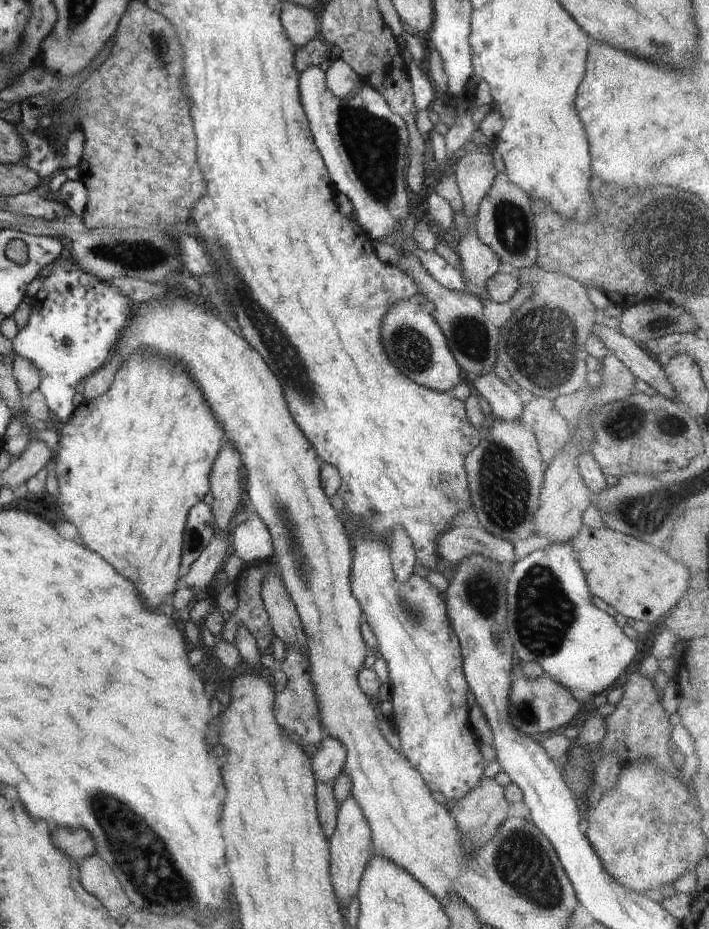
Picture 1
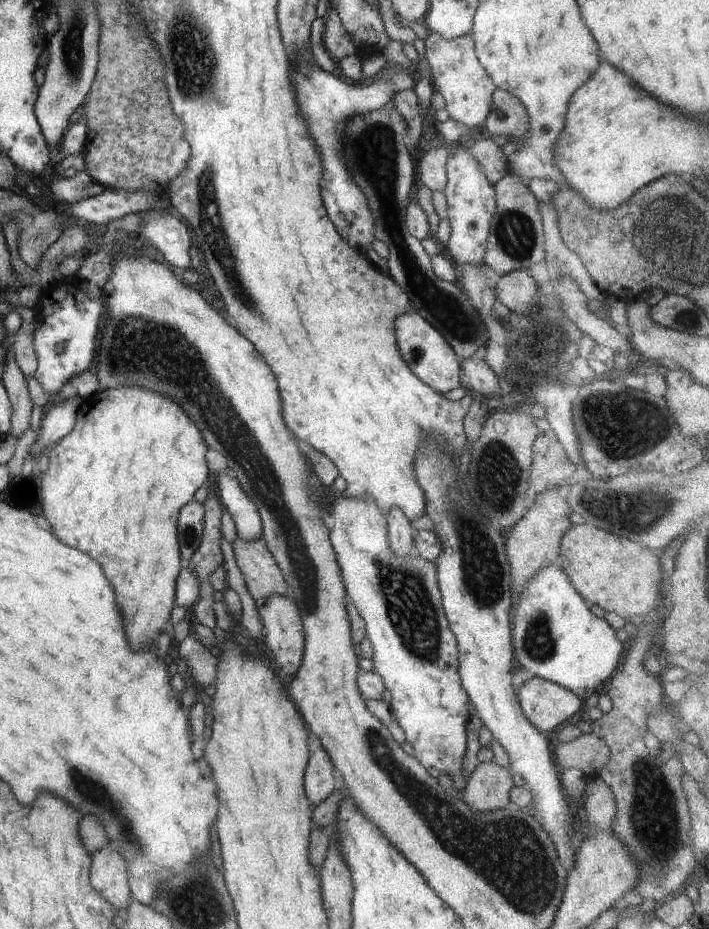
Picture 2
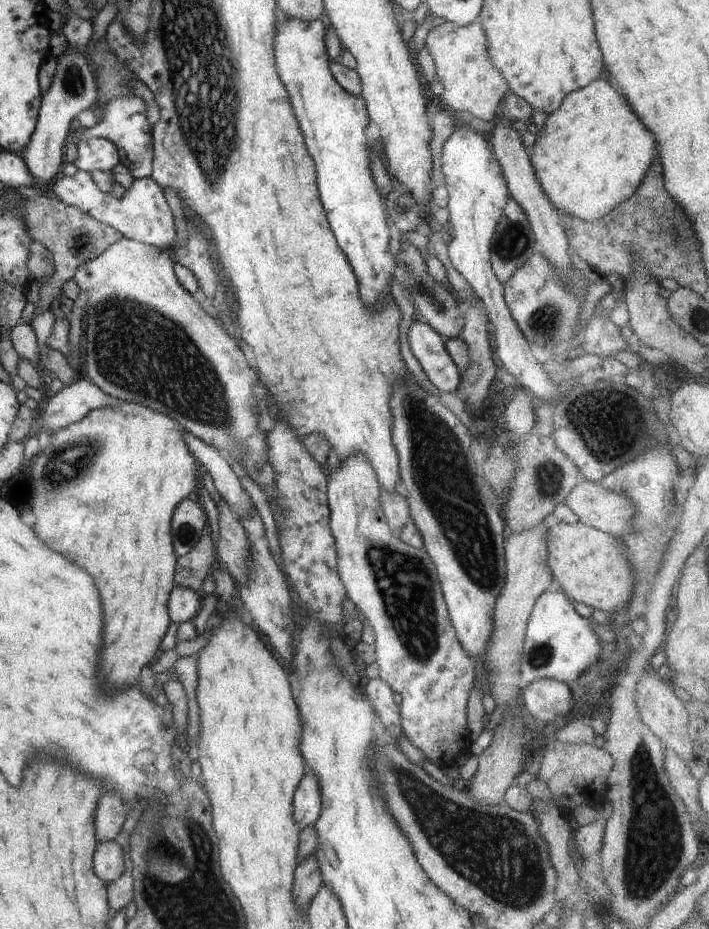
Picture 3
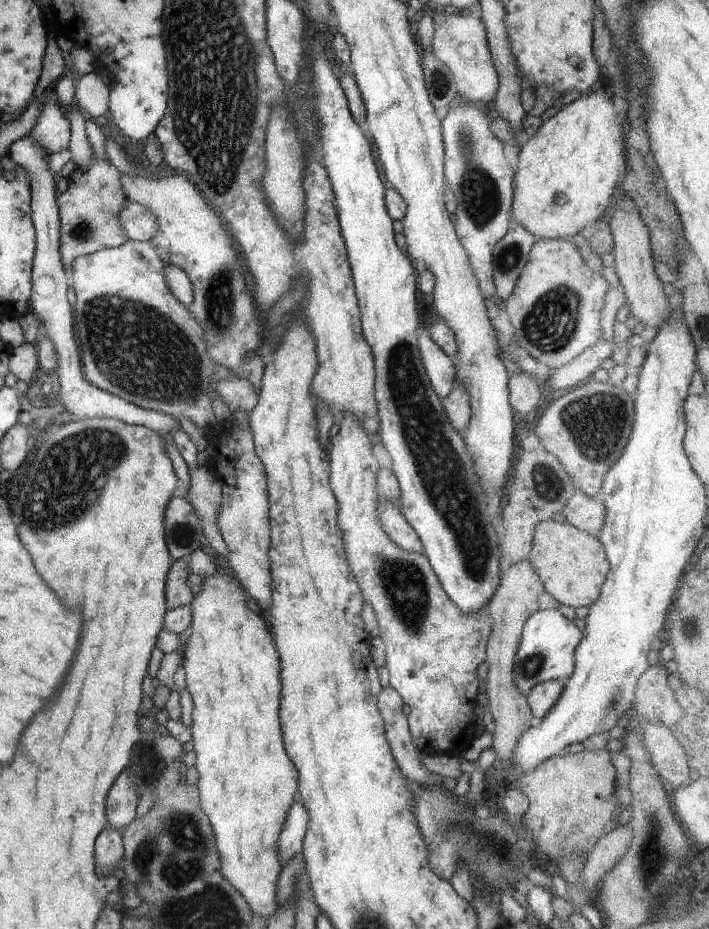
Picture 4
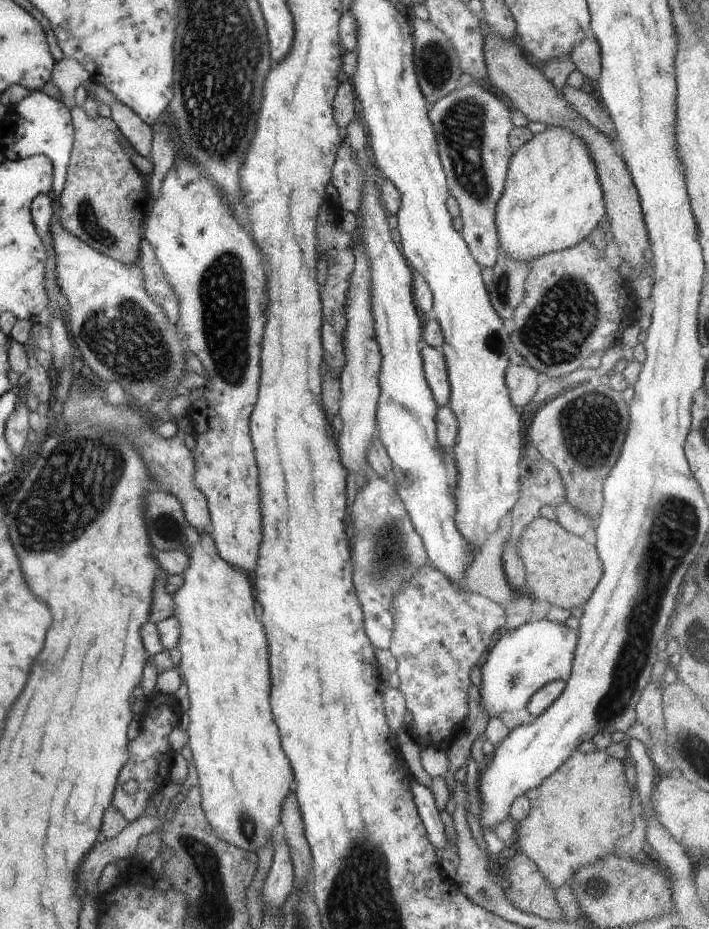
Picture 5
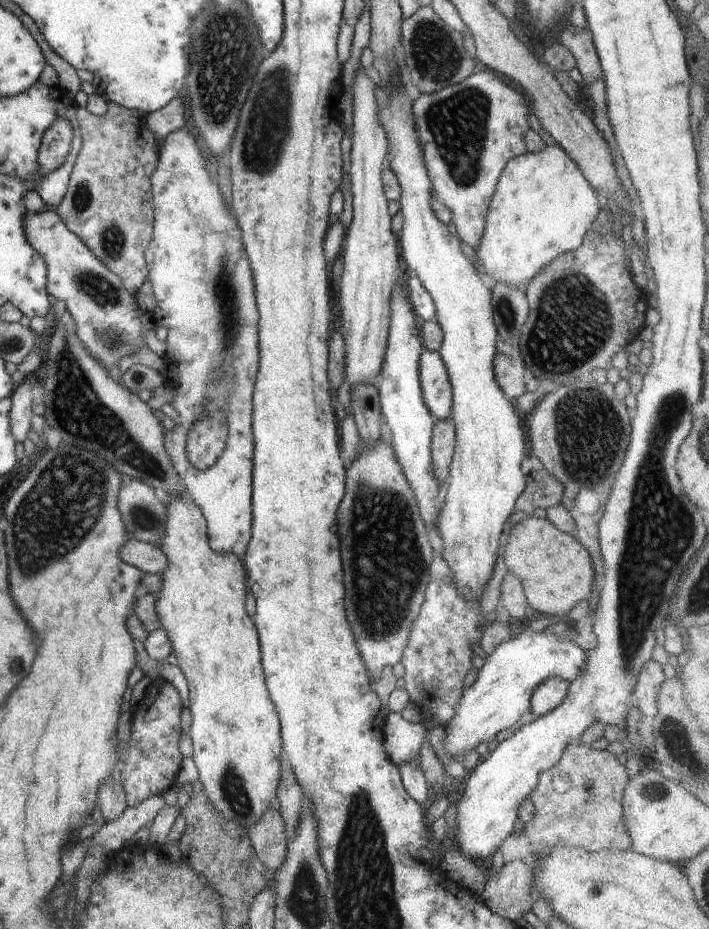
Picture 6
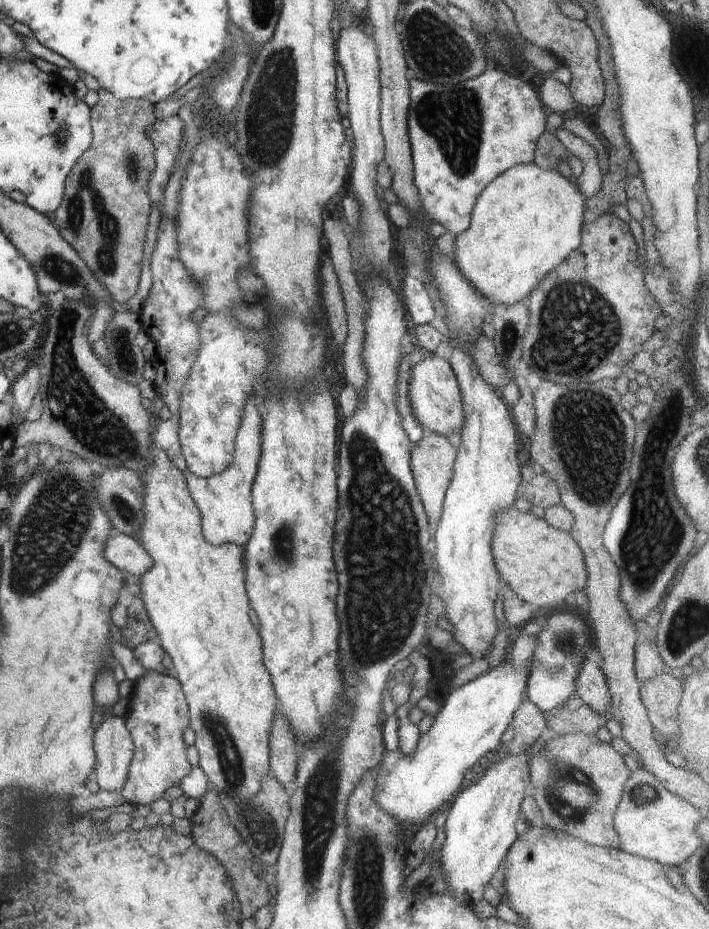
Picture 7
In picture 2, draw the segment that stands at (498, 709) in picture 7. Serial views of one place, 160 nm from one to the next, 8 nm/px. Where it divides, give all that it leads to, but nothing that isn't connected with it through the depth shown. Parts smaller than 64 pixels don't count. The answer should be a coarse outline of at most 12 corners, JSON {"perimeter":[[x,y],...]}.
{"perimeter":[[544,567],[511,612],[516,660],[604,691],[624,646],[568,575]]}

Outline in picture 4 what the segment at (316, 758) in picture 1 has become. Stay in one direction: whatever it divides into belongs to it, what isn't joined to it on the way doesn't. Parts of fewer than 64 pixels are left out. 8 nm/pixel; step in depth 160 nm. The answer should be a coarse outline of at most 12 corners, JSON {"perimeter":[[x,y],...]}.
{"perimeter":[[296,798],[278,840],[284,867],[303,853],[308,810]]}

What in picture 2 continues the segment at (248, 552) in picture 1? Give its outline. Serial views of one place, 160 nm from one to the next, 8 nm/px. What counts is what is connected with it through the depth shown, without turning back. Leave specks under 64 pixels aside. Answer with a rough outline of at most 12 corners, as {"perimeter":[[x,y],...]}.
{"perimeter":[[228,468],[215,475],[237,536],[262,539],[261,516]]}

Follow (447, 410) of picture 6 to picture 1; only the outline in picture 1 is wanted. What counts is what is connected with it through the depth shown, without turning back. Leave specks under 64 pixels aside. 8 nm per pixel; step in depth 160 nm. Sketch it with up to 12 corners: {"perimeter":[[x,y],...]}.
{"perimeter":[[416,298],[382,322],[403,375],[448,393],[465,380],[442,329]]}

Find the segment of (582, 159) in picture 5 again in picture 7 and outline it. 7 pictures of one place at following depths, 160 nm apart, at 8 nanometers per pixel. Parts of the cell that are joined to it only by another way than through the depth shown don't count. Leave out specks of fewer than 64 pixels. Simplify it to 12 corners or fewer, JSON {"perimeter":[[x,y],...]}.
{"perimeter":[[513,166],[452,260],[492,305],[526,302],[581,245],[585,196]]}

